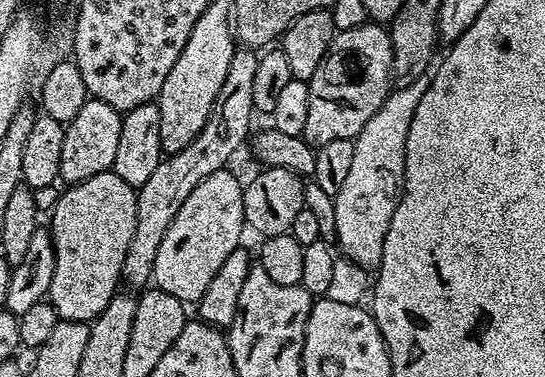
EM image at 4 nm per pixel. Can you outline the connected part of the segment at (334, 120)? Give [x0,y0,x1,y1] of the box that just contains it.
[304,22,394,149]

